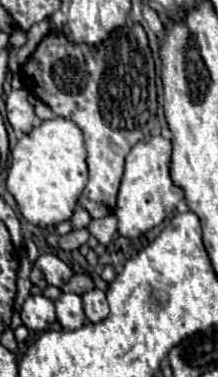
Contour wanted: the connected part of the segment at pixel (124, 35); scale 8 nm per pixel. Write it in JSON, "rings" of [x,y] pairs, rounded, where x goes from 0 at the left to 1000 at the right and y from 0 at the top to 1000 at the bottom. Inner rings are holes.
{"rings":[[[578,61],[523,77],[459,119],[349,119],[312,109],[303,93],[239,82],[101,172],[101,210],[110,188],[119,231],[147,236],[257,310],[312,310],[385,353],[413,475],[367,517],[367,544],[385,544],[431,581],[505,570],[569,459],[569,416],[716,326],[706,151],[651,66]]]}

